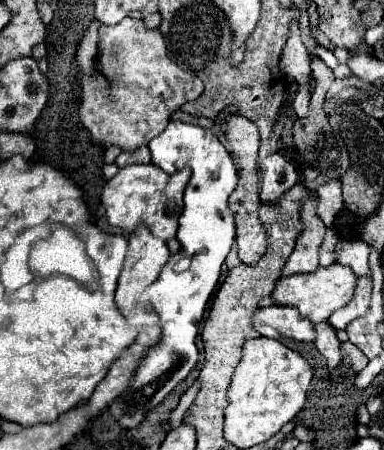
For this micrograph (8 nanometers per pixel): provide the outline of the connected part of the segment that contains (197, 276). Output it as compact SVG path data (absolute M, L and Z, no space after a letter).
M170 121L168 127L154 137L148 143L150 151L152 151L152 163L158 165L160 169L164 169L166 173L176 173L182 167L190 167L192 169L192 177L186 189L186 197L184 197L184 211L180 215L180 227L178 227L178 235L176 239L180 241L180 251L170 255L170 261L164 265L160 277L144 291L144 307L148 311L154 311L160 317L160 329L162 329L162 339L156 347L152 347L148 351L148 355L142 359L130 387L108 407L110 415L124 427L124 429L134 429L138 427L138 423L146 417L146 413L156 407L196 365L198 361L198 349L196 349L196 335L198 335L198 325L204 317L204 309L206 303L220 279L220 271L222 271L222 263L232 247L236 229L234 229L234 215L228 209L228 197L232 195L232 191L236 189L238 183L238 169L230 157L230 153L226 153L226 147L220 143L220 139L214 135L212 129L204 129L200 125L194 123L186 123L181 121Z

